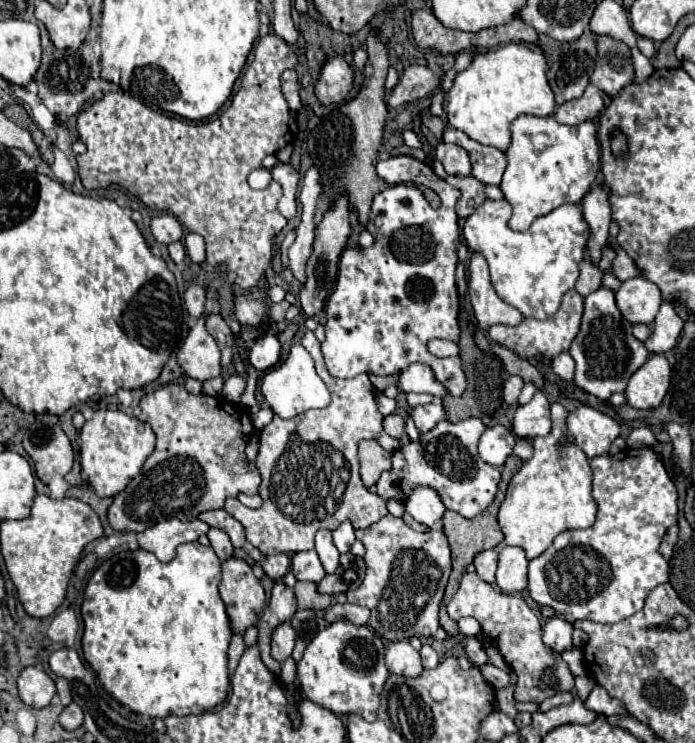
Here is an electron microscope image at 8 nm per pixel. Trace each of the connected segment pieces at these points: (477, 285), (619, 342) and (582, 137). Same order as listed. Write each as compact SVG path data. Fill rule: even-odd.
M472 253L468 265L468 295L472 303L474 317L482 331L488 331L492 325L518 325L522 313L512 305L504 303L490 285L490 273L486 269L486 259L480 253Z
M600 287L588 297L584 297L584 317L582 317L580 331L572 341L570 355L576 363L574 383L582 391L602 401L608 401L612 393L616 391L624 393L632 373L638 367L642 367L644 361L648 359L648 349L632 335L632 325L622 319L620 309L616 307L614 291Z
M520 115L512 121L510 131L511 143L506 151L508 167L500 189L504 199L512 205L508 227L526 231L536 217L546 215L564 203L582 201L600 171L600 149L592 121L568 127L560 125L554 117Z

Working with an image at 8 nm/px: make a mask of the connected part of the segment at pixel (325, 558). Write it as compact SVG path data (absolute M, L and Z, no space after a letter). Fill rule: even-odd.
M322 529L316 533L316 553L320 557L320 563L324 567L326 573L334 573L336 567L338 567L338 549L334 549L334 543L332 543L332 533Z

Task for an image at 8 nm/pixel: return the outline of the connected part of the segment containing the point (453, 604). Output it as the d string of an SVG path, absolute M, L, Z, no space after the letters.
M464 573L458 591L448 603L448 615L458 621L460 617L474 617L480 621L482 631L496 641L504 659L514 669L518 683L514 691L516 701L534 701L540 703L546 697L552 697L562 691L572 691L574 677L564 663L560 653L554 653L542 643L542 625L534 611L520 595L508 595L498 591L494 585L482 581L476 573Z

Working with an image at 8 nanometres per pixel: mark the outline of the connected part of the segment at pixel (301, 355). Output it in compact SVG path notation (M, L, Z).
M300 343L292 345L292 349L282 365L270 369L264 375L260 389L262 389L262 395L266 397L266 401L270 403L272 411L278 413L282 419L290 419L290 417L296 417L298 413L304 413L306 409L326 407L330 403L330 393L328 393L324 381L318 377L310 353Z

